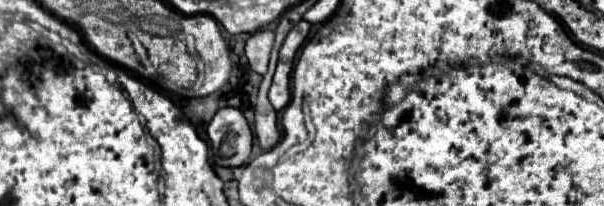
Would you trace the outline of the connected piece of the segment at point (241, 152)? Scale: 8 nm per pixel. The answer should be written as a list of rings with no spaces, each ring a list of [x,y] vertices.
[[[221,108],[209,122],[207,134],[211,140],[213,162],[217,166],[237,168],[249,158],[253,134],[239,108]]]

